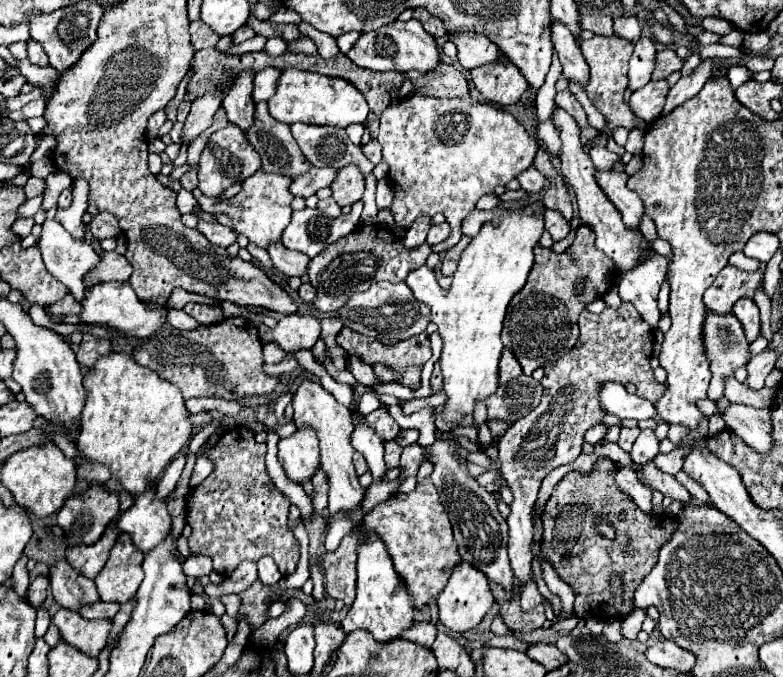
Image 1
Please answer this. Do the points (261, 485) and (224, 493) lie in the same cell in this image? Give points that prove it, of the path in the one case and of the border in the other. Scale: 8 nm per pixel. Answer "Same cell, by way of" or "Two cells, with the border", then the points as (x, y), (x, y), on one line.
Same cell, by way of (243, 485)

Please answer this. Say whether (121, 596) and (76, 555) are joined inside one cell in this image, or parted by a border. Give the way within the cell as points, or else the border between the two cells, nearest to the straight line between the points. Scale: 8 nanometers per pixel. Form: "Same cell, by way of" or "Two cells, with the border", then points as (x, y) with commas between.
Two cells, with the border (94, 579), (108, 561), (110, 550), (114, 547), (121, 533)

